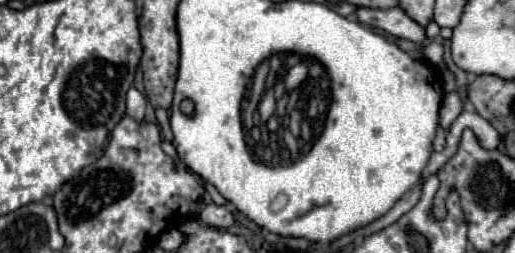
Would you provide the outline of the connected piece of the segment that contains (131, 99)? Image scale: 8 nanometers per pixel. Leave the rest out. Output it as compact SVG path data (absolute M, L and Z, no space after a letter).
M130 87L126 93L126 113L146 113L146 99L136 87Z

